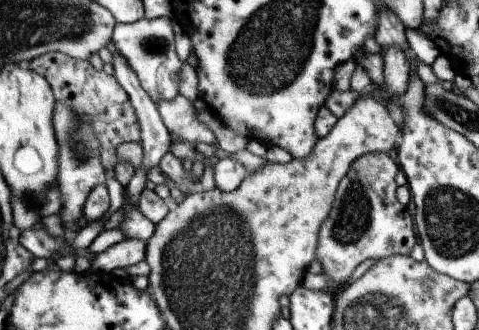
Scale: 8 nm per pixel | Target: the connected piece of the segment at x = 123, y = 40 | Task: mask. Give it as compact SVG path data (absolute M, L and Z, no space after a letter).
M161 17L152 20L143 18L132 24L118 22L112 39L119 53L137 73L143 89L151 95L156 104L161 99L174 100L180 94L179 85L181 85L181 69L184 61L176 49L176 30L172 24L174 20L174 18Z

